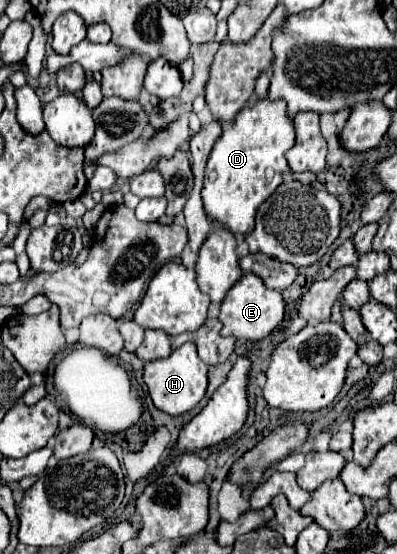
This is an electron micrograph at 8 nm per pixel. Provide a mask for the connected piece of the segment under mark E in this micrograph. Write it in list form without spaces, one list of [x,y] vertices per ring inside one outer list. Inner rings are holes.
[[[243,274],[239,282],[227,292],[227,300],[221,302],[219,320],[223,322],[223,336],[245,338],[245,340],[261,340],[271,334],[271,330],[283,320],[285,302],[281,292],[267,288],[261,278],[255,274]]]

